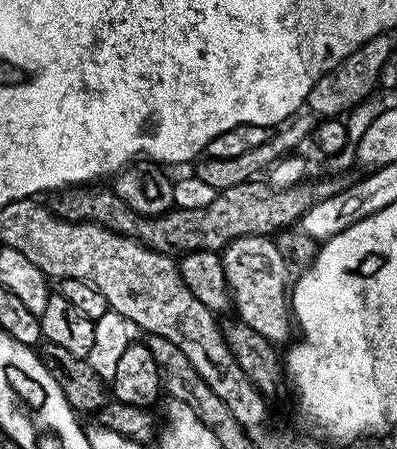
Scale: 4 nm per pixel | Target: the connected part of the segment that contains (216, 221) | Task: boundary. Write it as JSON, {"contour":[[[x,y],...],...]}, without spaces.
{"contour":[[[326,176],[315,184],[310,183],[303,182],[291,188],[273,188],[265,179],[253,178],[219,191],[218,196],[212,198],[208,206],[200,206],[200,210],[173,207],[159,216],[136,214],[136,210],[127,206],[109,187],[67,186],[53,193],[54,201],[49,201],[48,207],[65,220],[102,224],[114,232],[139,240],[146,248],[181,258],[196,250],[221,253],[226,245],[241,236],[270,236],[297,225],[311,206],[344,190],[348,180],[342,176]]]}

